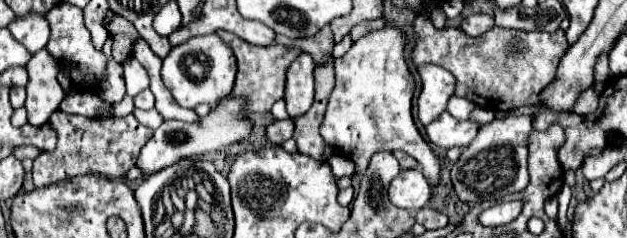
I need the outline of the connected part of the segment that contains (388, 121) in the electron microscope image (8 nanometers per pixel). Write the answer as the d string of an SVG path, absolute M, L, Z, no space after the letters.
M383 28L367 32L361 40L353 42L345 56L335 58L335 88L321 124L321 136L339 156L355 164L355 176L365 172L375 152L403 150L421 164L425 178L435 186L439 180L439 160L415 128L411 116L415 82L405 64L403 46L405 36L401 30Z

